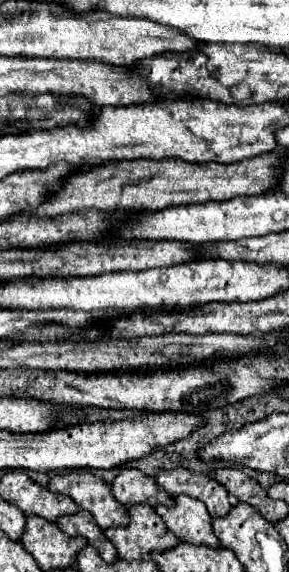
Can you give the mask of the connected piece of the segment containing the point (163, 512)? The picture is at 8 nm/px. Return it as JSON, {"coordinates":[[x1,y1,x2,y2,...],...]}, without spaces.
{"coordinates":[[179,495,175,497,173,507,157,505,155,513,161,515,169,531,175,533,181,541,219,547,219,539,213,535,211,529,211,515,207,513,207,507,199,499]]}

